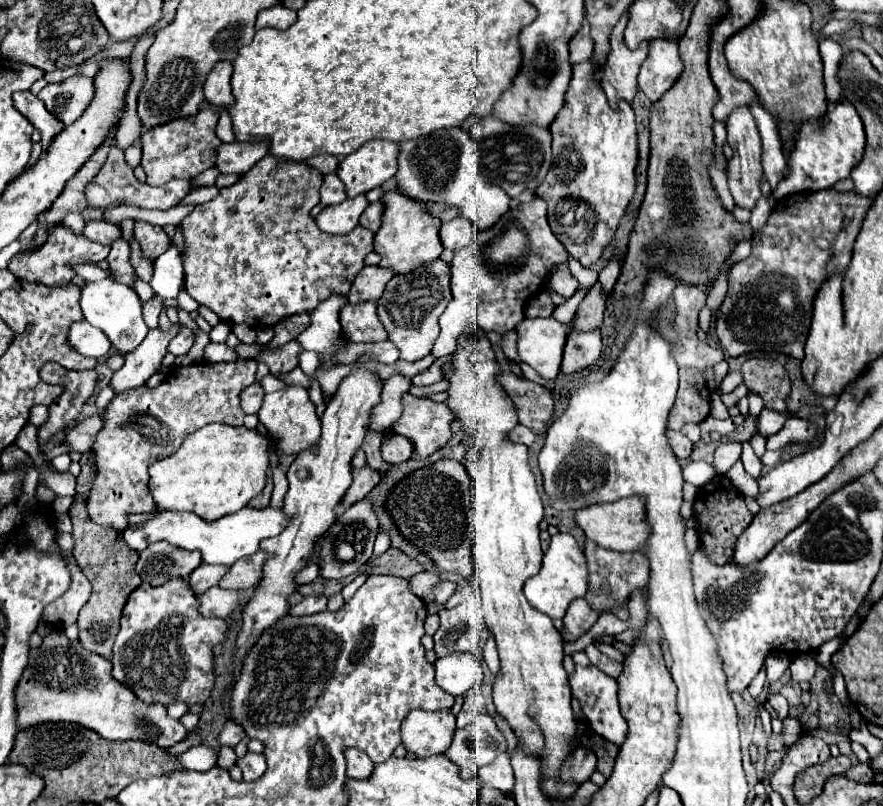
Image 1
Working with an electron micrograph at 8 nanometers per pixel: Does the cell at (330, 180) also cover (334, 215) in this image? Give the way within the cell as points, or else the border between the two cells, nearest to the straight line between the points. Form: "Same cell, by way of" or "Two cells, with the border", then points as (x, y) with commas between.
Two cells, with the border (323, 207), (338, 205), (347, 199)

